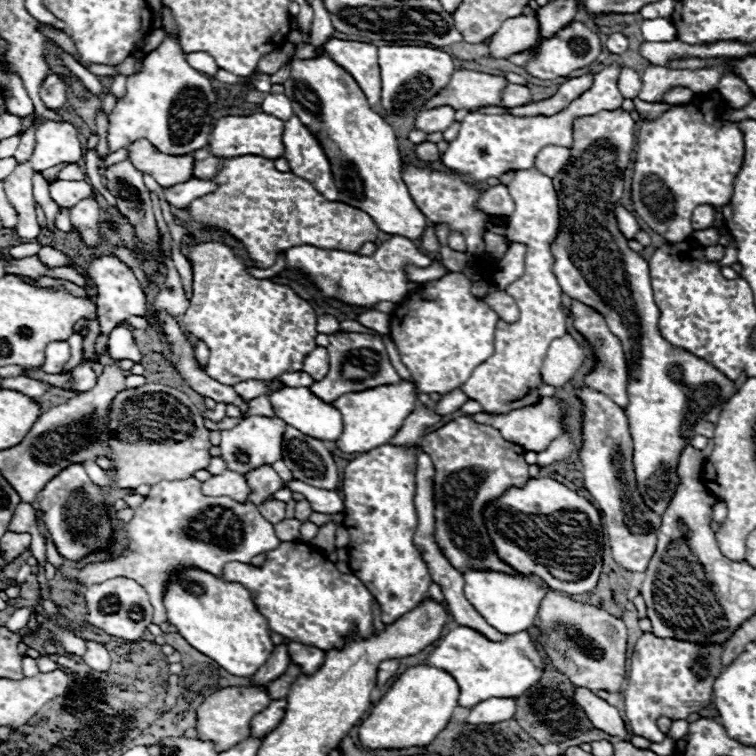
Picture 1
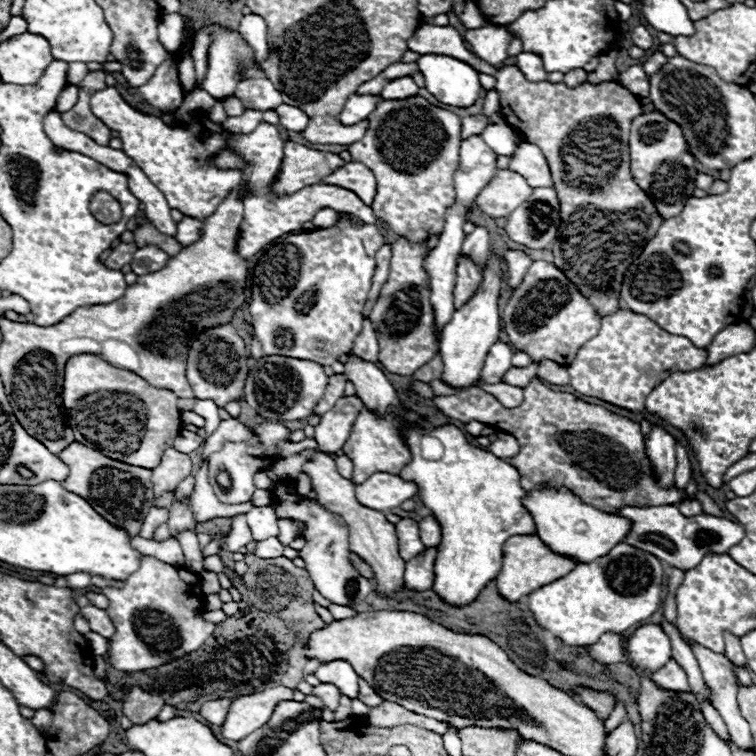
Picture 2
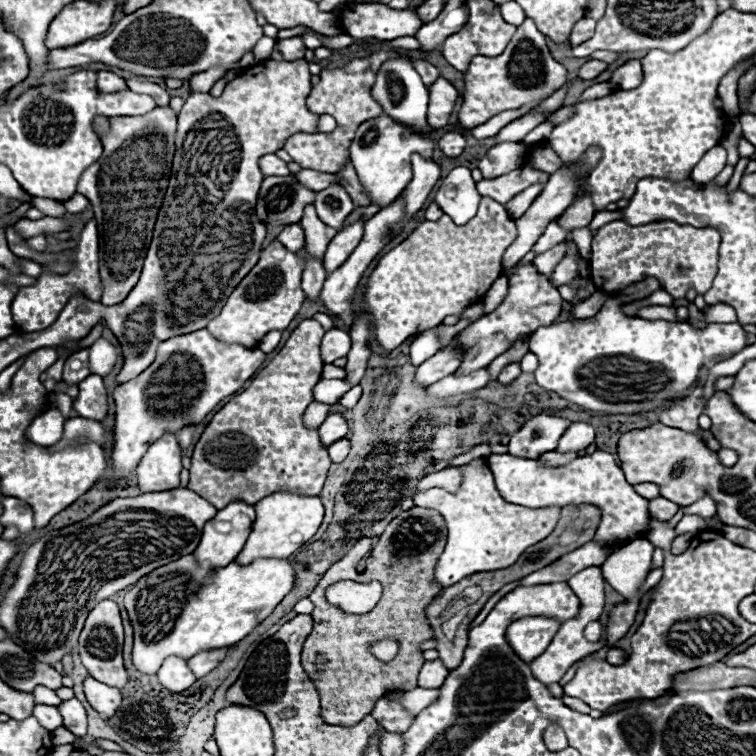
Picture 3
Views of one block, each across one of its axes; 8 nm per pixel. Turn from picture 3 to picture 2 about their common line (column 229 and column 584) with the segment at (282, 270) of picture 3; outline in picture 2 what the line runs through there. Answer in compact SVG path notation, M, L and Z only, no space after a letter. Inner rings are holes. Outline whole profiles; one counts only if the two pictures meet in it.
M544 260L532 262L522 284L512 292L500 318L504 322L504 332L508 334L508 344L532 358L532 364L528 368L516 368L514 372L506 372L502 378L502 382L520 388L536 378L536 370L542 360L552 360L562 366L570 364L578 348L586 340L596 336L600 328L600 318L596 316L588 300L554 264Z

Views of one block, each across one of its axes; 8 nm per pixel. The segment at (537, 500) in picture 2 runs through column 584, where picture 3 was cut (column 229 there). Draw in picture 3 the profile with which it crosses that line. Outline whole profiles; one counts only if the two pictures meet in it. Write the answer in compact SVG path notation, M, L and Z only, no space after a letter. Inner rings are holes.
M230 502L218 510L204 526L202 540L194 552L198 562L208 562L212 568L224 568L234 562L252 532L254 520L254 508L246 502Z

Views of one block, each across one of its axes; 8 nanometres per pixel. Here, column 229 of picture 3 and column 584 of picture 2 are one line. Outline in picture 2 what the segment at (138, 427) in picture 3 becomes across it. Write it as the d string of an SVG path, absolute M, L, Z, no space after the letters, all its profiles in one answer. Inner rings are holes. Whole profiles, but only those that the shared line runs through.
M622 310L602 318L600 332L582 344L576 358L568 364L570 386L582 394L604 400L612 406L642 414L646 396L674 372L692 372L706 360L706 352L694 348L690 340L668 334L650 318L632 310Z

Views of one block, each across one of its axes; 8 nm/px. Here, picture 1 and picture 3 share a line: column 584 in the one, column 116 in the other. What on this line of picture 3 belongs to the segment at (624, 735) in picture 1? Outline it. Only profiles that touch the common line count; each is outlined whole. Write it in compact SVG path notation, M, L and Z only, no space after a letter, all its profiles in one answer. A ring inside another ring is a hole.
M90 676L84 682L84 692L86 692L90 706L106 718L114 716L122 704L122 696L120 696L118 688L106 686L106 684L90 678Z

